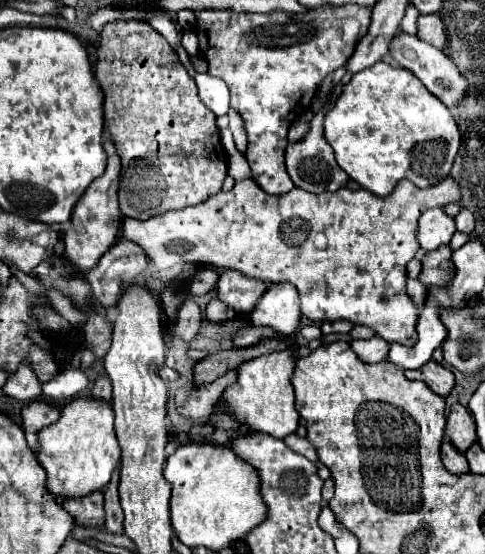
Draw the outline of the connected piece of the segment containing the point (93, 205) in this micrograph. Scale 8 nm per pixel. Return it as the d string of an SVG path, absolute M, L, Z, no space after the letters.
M108 137L104 141L104 151L108 155L108 167L102 177L94 179L90 187L84 191L82 199L76 203L72 217L70 217L70 227L64 233L64 257L66 261L76 267L78 271L88 271L98 265L100 257L116 243L120 225L122 225L122 213L118 209L118 183L120 183L120 157L114 149L114 141Z

